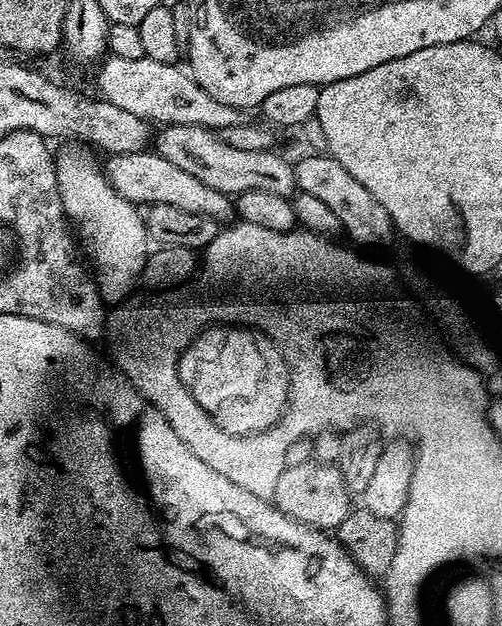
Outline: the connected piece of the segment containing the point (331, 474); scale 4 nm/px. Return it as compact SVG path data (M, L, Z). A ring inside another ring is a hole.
M314 460L297 467L284 468L281 480L277 480L273 505L285 516L319 530L338 531L341 520L349 516L353 509L353 496L349 488L345 488L345 480L341 476L338 465L330 466Z

